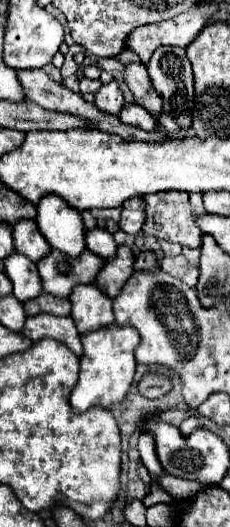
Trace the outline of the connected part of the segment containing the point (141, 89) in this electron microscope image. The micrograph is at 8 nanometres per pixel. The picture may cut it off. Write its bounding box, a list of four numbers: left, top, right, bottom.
[125,63,161,117]

